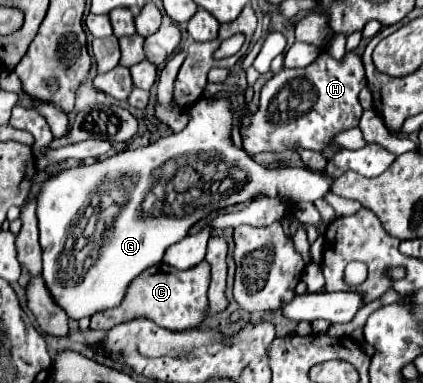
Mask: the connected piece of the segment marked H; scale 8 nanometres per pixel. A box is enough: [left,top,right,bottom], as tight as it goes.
[243,52,365,154]

